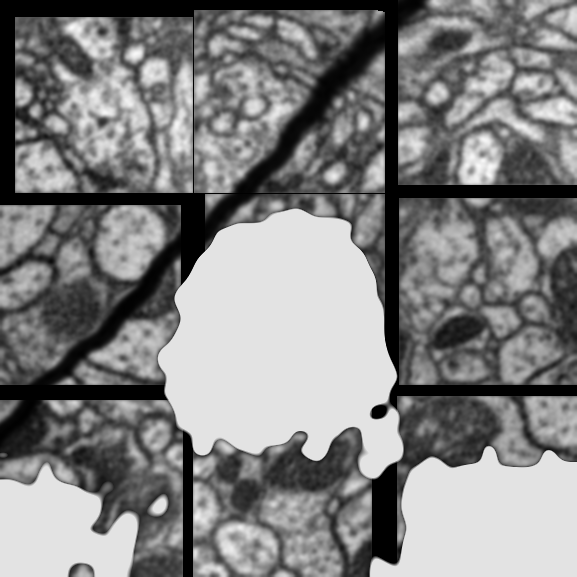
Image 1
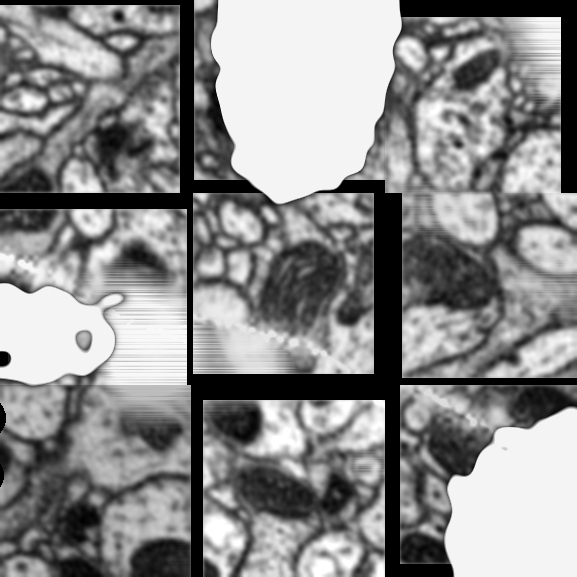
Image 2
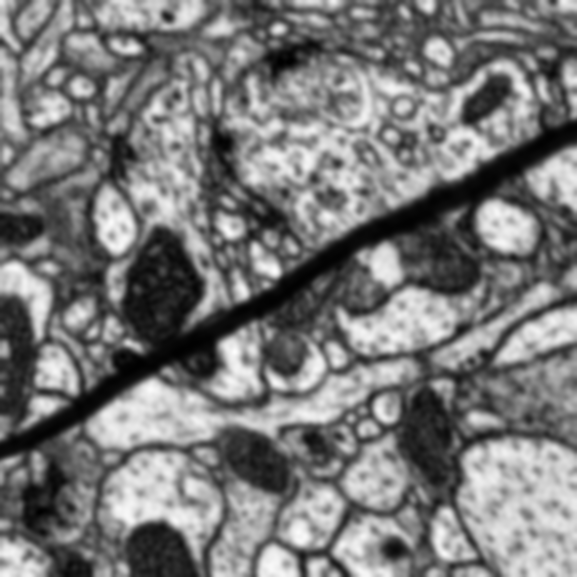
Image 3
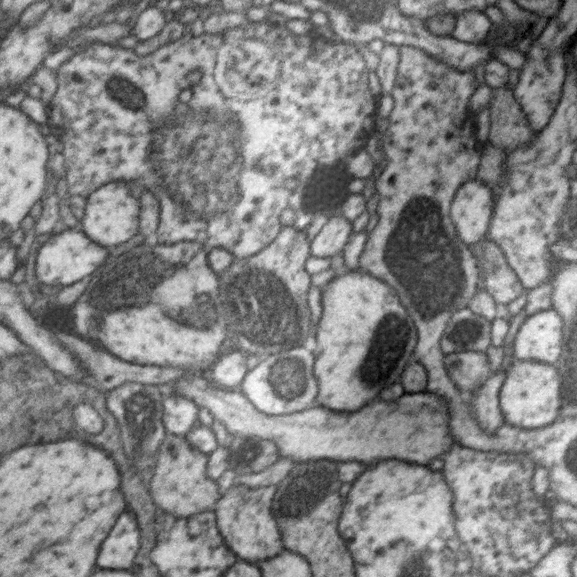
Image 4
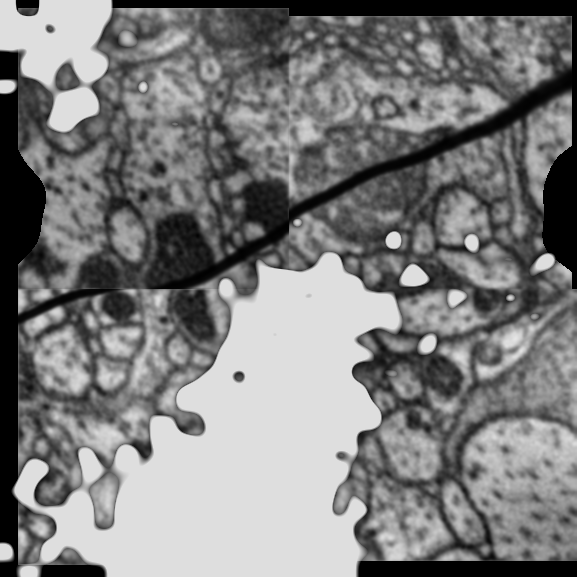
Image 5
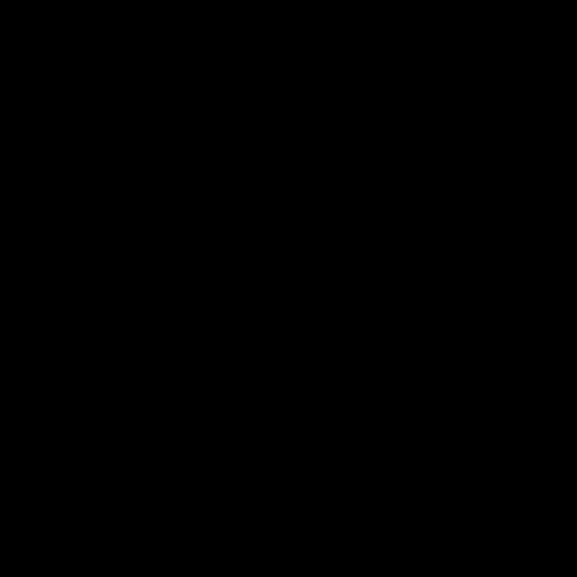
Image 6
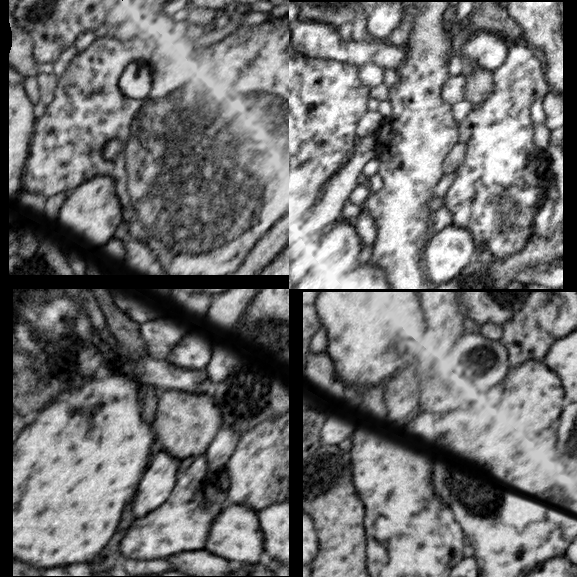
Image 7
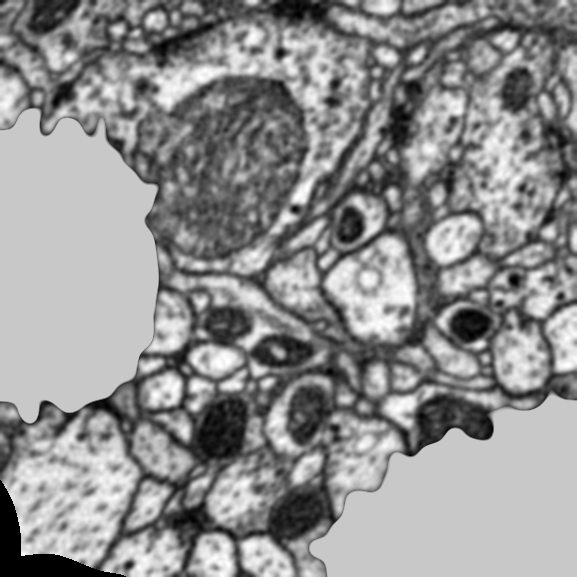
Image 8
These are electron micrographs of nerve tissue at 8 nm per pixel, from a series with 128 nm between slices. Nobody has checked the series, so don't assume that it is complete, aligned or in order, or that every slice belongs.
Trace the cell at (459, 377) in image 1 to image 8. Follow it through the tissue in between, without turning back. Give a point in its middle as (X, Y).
(461, 364)

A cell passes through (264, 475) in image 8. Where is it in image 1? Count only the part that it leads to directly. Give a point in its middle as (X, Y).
(250, 551)

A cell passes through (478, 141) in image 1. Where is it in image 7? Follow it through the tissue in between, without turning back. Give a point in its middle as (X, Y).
(444, 256)

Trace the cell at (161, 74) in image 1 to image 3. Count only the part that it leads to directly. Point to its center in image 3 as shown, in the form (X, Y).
(435, 48)

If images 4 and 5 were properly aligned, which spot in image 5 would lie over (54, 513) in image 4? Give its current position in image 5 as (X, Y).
(531, 492)

